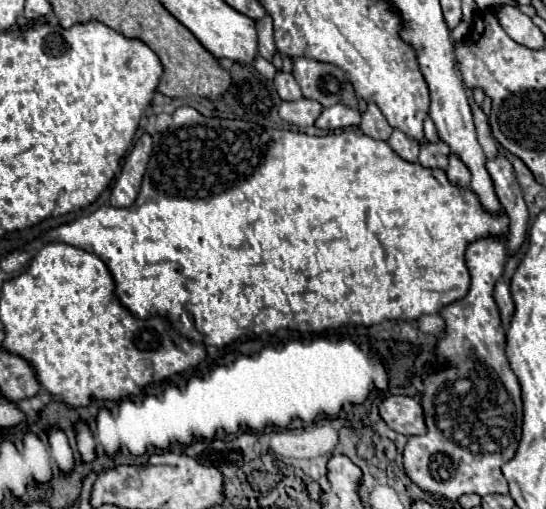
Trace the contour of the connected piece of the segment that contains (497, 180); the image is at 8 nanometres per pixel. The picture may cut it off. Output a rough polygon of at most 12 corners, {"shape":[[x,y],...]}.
{"shape":[[487,159],[499,203],[509,215],[507,249],[515,253],[529,213],[513,165]]}

